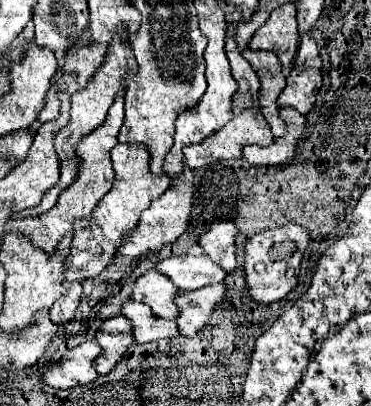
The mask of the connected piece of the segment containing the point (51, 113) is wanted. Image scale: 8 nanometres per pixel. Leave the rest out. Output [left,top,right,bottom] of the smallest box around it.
[40,83,60,121]

